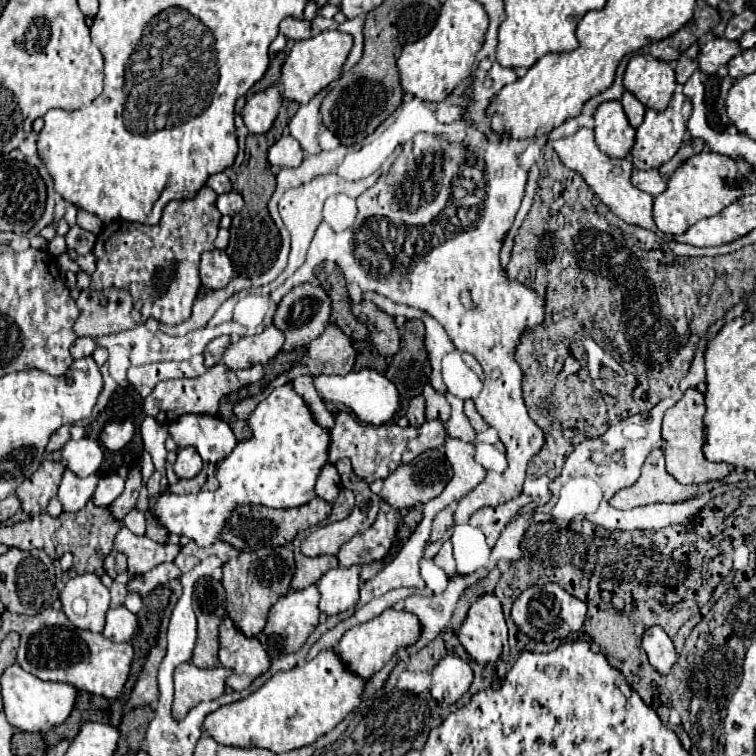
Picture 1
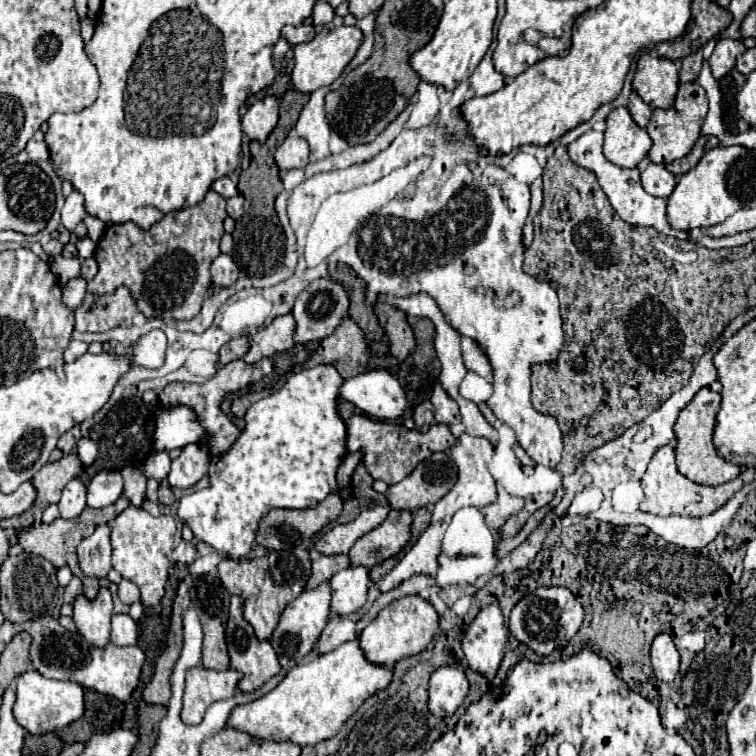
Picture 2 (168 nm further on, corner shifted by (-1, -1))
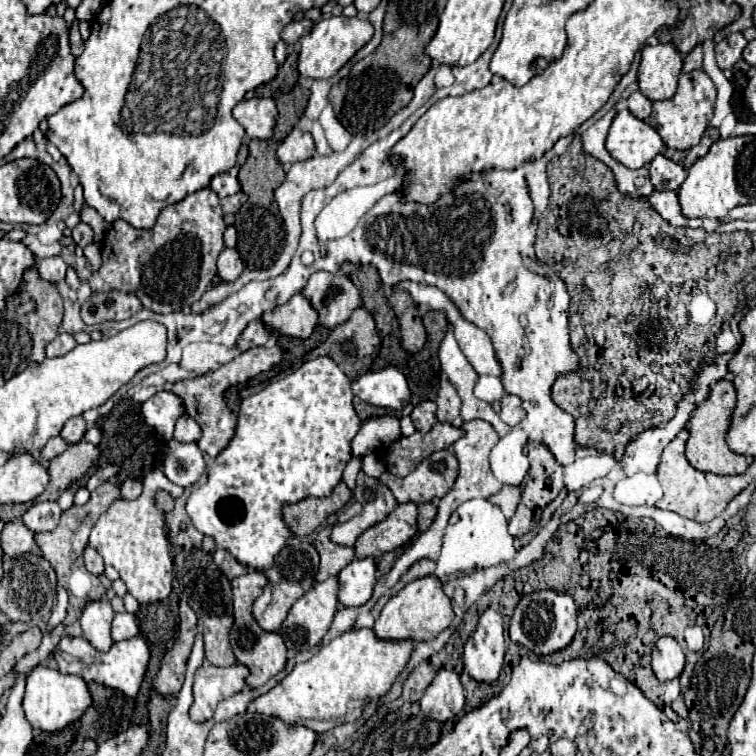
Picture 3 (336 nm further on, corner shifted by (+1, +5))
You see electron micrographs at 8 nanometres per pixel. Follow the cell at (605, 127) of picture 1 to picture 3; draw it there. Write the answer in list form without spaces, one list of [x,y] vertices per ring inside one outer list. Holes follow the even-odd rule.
[[[627,108],[619,110],[607,134],[607,152],[627,168],[647,166],[665,146],[655,128],[637,120]]]

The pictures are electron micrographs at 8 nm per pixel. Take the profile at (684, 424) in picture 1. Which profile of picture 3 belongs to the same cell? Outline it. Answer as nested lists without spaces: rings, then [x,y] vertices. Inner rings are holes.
[[[719,380],[713,384],[707,400],[703,400],[697,408],[693,408],[689,424],[687,424],[687,446],[685,446],[685,456],[689,464],[701,472],[713,472],[719,476],[731,476],[731,474],[743,474],[747,468],[747,458],[739,456],[729,450],[725,442],[725,432],[731,420],[731,412],[735,406],[735,388],[729,380]]]

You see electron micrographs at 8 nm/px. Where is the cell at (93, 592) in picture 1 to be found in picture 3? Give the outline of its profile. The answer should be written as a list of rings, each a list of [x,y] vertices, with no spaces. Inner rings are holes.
[[[107,598],[89,602],[79,618],[83,636],[97,648],[97,650],[109,650],[113,640],[111,640],[111,620],[115,612],[111,608],[111,602]]]

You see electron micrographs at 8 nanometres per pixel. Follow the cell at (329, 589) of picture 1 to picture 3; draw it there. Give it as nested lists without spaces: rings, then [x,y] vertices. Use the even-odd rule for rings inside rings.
[[[363,558],[349,562],[339,572],[339,602],[343,606],[363,606],[375,586],[375,560]]]

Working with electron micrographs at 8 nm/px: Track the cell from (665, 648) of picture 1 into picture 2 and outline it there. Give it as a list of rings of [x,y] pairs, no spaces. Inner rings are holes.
[[[659,634],[651,646],[651,664],[659,680],[671,682],[679,672],[679,656],[669,634]]]

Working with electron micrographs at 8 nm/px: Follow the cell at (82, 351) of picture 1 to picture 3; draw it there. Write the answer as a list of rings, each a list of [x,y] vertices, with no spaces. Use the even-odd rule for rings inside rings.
[[[63,332],[63,334],[59,334],[49,346],[47,346],[47,358],[55,358],[55,356],[63,356],[65,352],[71,352],[73,348],[77,346],[77,342],[75,342],[75,338],[73,338],[73,334],[67,334],[67,332]]]

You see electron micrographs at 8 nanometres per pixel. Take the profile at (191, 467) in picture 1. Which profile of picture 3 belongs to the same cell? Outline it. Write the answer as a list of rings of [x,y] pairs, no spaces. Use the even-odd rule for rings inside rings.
[[[171,440],[163,452],[161,470],[173,484],[187,488],[193,486],[205,472],[205,460],[197,444],[183,444]]]

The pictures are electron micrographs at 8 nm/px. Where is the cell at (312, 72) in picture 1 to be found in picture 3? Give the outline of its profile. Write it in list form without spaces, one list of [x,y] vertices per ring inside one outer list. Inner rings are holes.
[[[331,16],[319,20],[313,30],[299,40],[301,52],[297,60],[297,70],[303,78],[331,78],[345,62],[349,62],[355,52],[365,46],[373,36],[373,26],[365,16],[345,18],[345,16]]]

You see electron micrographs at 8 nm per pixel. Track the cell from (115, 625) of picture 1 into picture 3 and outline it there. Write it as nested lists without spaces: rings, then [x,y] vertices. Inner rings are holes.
[[[121,612],[115,614],[113,618],[113,626],[111,626],[111,636],[115,642],[119,640],[127,640],[139,634],[139,626],[137,626],[137,618],[129,612]]]

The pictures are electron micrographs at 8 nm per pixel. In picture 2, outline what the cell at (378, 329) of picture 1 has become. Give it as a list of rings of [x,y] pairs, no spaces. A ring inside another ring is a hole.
[[[377,304],[375,314],[379,318],[379,324],[385,328],[391,344],[391,354],[399,360],[405,360],[415,350],[415,334],[411,326],[407,324],[405,312],[397,310],[389,304]]]

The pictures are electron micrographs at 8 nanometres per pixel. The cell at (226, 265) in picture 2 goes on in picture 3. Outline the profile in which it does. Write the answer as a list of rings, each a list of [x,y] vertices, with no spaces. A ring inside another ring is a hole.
[[[225,248],[217,258],[217,272],[223,280],[237,280],[237,276],[243,272],[243,262],[237,250]]]

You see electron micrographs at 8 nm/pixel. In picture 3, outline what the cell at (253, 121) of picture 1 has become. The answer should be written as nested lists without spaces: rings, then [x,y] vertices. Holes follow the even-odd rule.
[[[273,98],[243,100],[233,108],[233,118],[245,128],[249,138],[265,140],[273,132],[277,120],[277,106]]]

